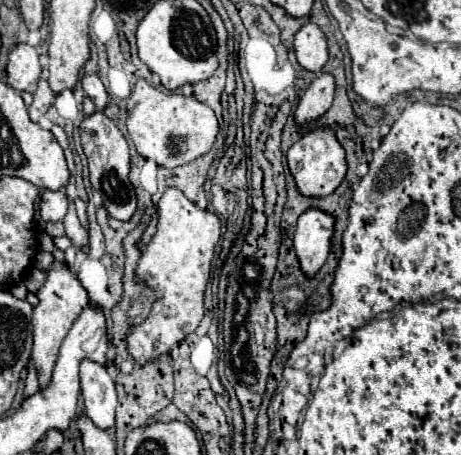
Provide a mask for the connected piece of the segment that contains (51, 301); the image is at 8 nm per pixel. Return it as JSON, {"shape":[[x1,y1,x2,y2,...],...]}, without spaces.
{"shape":[[60,266,60,268,50,268,48,270,46,282,38,290,38,298,40,298,40,304,34,308,34,314,32,314,34,348,32,348,32,358,30,360,34,362,34,368,38,372,40,390,44,390,50,384,52,368,54,368,54,362,58,358,58,350,60,350,62,340,66,338,70,326,76,322,76,318,80,316,80,312,88,304,88,292,82,288,78,278,72,276,68,266]]}

